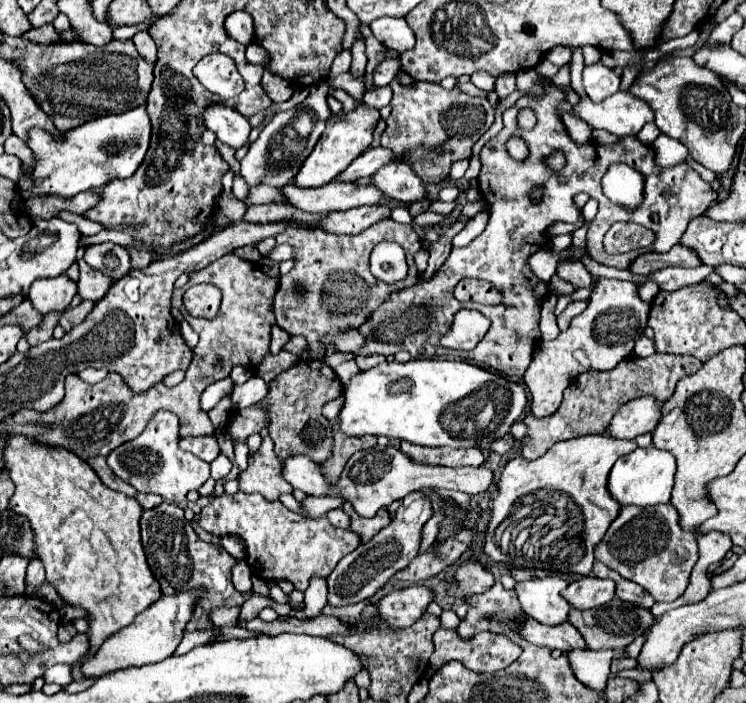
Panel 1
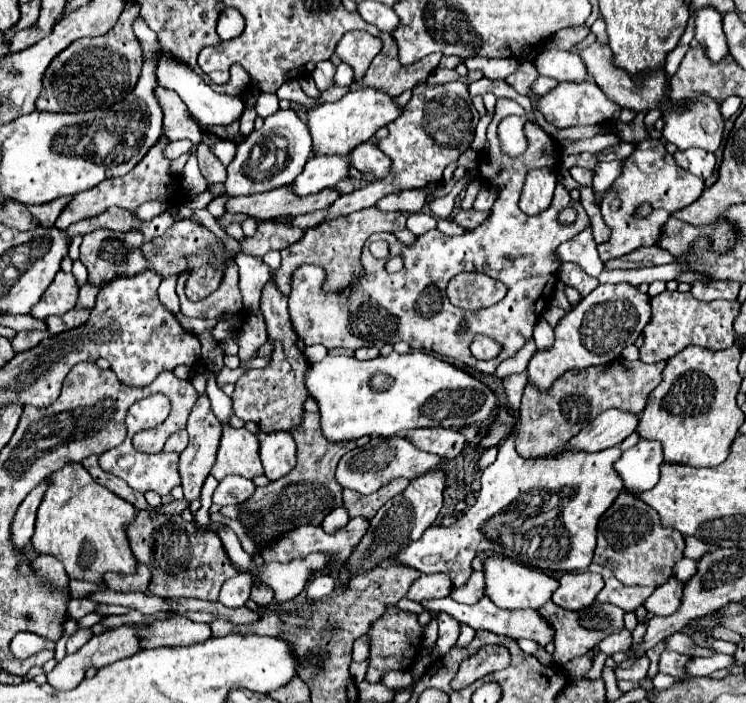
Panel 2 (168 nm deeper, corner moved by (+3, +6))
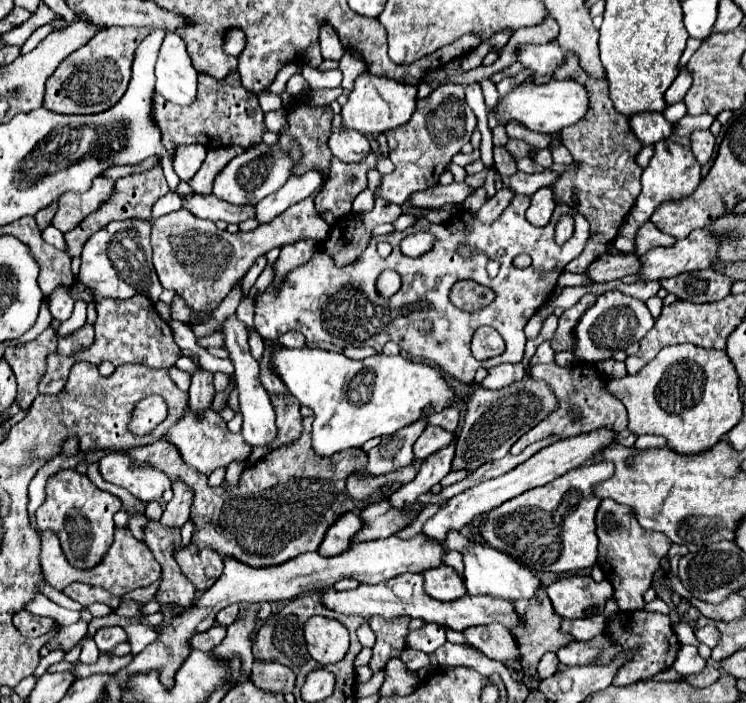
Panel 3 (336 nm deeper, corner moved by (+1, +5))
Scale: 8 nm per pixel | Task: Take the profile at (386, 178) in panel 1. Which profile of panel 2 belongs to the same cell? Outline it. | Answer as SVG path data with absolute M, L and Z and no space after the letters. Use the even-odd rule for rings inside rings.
M375 141L357 145L349 155L353 159L353 167L359 169L361 173L371 173L375 179L383 179L385 175L389 175L391 159L389 155L379 151Z

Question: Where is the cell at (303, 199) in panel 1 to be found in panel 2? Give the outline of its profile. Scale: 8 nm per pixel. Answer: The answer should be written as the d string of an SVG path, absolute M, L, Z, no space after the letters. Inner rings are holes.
M277 187L277 191L265 191L265 195L245 195L231 197L227 203L229 213L245 213L253 219L273 219L277 215L301 215L317 209L329 207L337 197L341 197L335 189L319 191L317 195L293 195L289 187Z

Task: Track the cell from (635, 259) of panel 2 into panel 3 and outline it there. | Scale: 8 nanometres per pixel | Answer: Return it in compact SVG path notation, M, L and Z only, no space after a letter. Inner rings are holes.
M603 254L587 268L587 278L593 284L621 280L623 276L637 274L639 260L635 254Z

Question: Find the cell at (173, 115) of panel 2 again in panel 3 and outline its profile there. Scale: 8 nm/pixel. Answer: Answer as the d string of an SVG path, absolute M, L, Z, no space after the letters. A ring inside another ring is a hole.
M191 144L191 146L179 146L175 150L175 160L173 168L181 180L189 180L195 176L195 172L201 168L205 160L207 150L201 144Z

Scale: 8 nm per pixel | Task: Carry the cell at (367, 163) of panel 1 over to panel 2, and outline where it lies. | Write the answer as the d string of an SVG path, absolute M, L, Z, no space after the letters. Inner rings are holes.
M349 155L343 157L311 157L309 163L305 163L305 171L293 181L293 191L297 195L309 195L317 193L325 187L333 187L341 179L349 177Z

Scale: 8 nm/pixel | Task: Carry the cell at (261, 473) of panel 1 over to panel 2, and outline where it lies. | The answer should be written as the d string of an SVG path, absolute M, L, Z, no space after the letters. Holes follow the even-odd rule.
M223 425L223 437L217 451L217 461L211 475L221 481L227 475L241 475L247 479L265 475L257 451L257 437L243 429L233 429Z

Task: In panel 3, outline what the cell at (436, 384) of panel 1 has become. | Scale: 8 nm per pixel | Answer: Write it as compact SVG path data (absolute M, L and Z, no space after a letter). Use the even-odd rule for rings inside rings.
M277 348L271 352L271 370L277 372L277 376L283 380L287 390L299 400L302 406L309 406L315 412L313 422L313 450L319 456L333 456L335 452L347 450L347 448L361 448L367 440L375 436L389 436L397 432L399 428L419 420L427 418L433 412L441 412L449 404L453 404L453 390L443 380L441 372L429 364L417 364L403 356L385 356L375 354L365 360L351 360L339 352L327 352L321 348Z

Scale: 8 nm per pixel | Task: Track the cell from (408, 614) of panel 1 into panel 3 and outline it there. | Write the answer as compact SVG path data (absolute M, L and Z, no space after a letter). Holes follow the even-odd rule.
M451 566L429 568L427 572L423 572L423 576L425 576L425 592L435 600L449 602L467 594L463 578Z

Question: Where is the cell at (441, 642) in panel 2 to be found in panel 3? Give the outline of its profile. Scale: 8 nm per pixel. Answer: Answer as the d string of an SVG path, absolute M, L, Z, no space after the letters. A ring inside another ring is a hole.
M487 624L487 626L471 626L463 632L475 648L479 648L485 656L505 662L505 660L519 660L519 648L515 638L507 628L501 624Z

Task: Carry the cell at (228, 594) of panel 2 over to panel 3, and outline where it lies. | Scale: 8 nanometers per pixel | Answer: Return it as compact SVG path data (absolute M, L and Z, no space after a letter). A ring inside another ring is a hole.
M231 604L227 608L223 608L219 614L217 614L217 624L223 624L223 626L229 626L231 622L235 622L239 614L239 606L237 604Z

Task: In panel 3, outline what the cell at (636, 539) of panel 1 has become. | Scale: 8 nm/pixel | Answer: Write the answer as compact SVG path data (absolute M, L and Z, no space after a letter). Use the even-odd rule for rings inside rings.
M605 498L597 508L597 538L599 538L599 560L605 578L615 588L615 602L619 610L633 612L643 608L643 592L651 586L653 574L659 570L659 558L667 556L671 540L663 532L645 530L639 526L635 516L617 502Z

